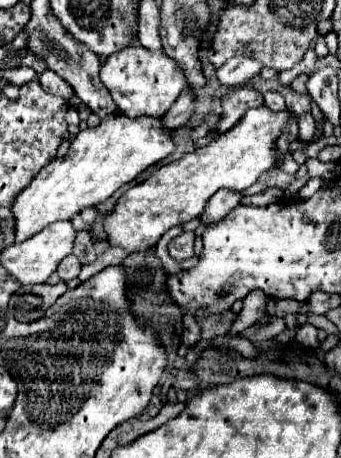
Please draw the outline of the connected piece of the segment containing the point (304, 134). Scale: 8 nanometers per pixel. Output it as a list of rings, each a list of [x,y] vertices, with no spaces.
[[[301,114],[299,116],[299,140],[309,142],[315,134],[315,120],[311,114]]]

